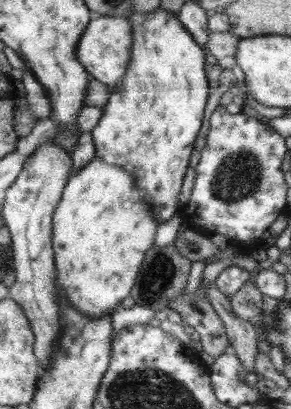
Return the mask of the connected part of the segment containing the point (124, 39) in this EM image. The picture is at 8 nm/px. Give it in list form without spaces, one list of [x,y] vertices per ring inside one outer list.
[[[99,16],[87,26],[77,48],[79,62],[95,77],[95,80],[114,87],[126,74],[133,55],[133,27],[125,18]]]

